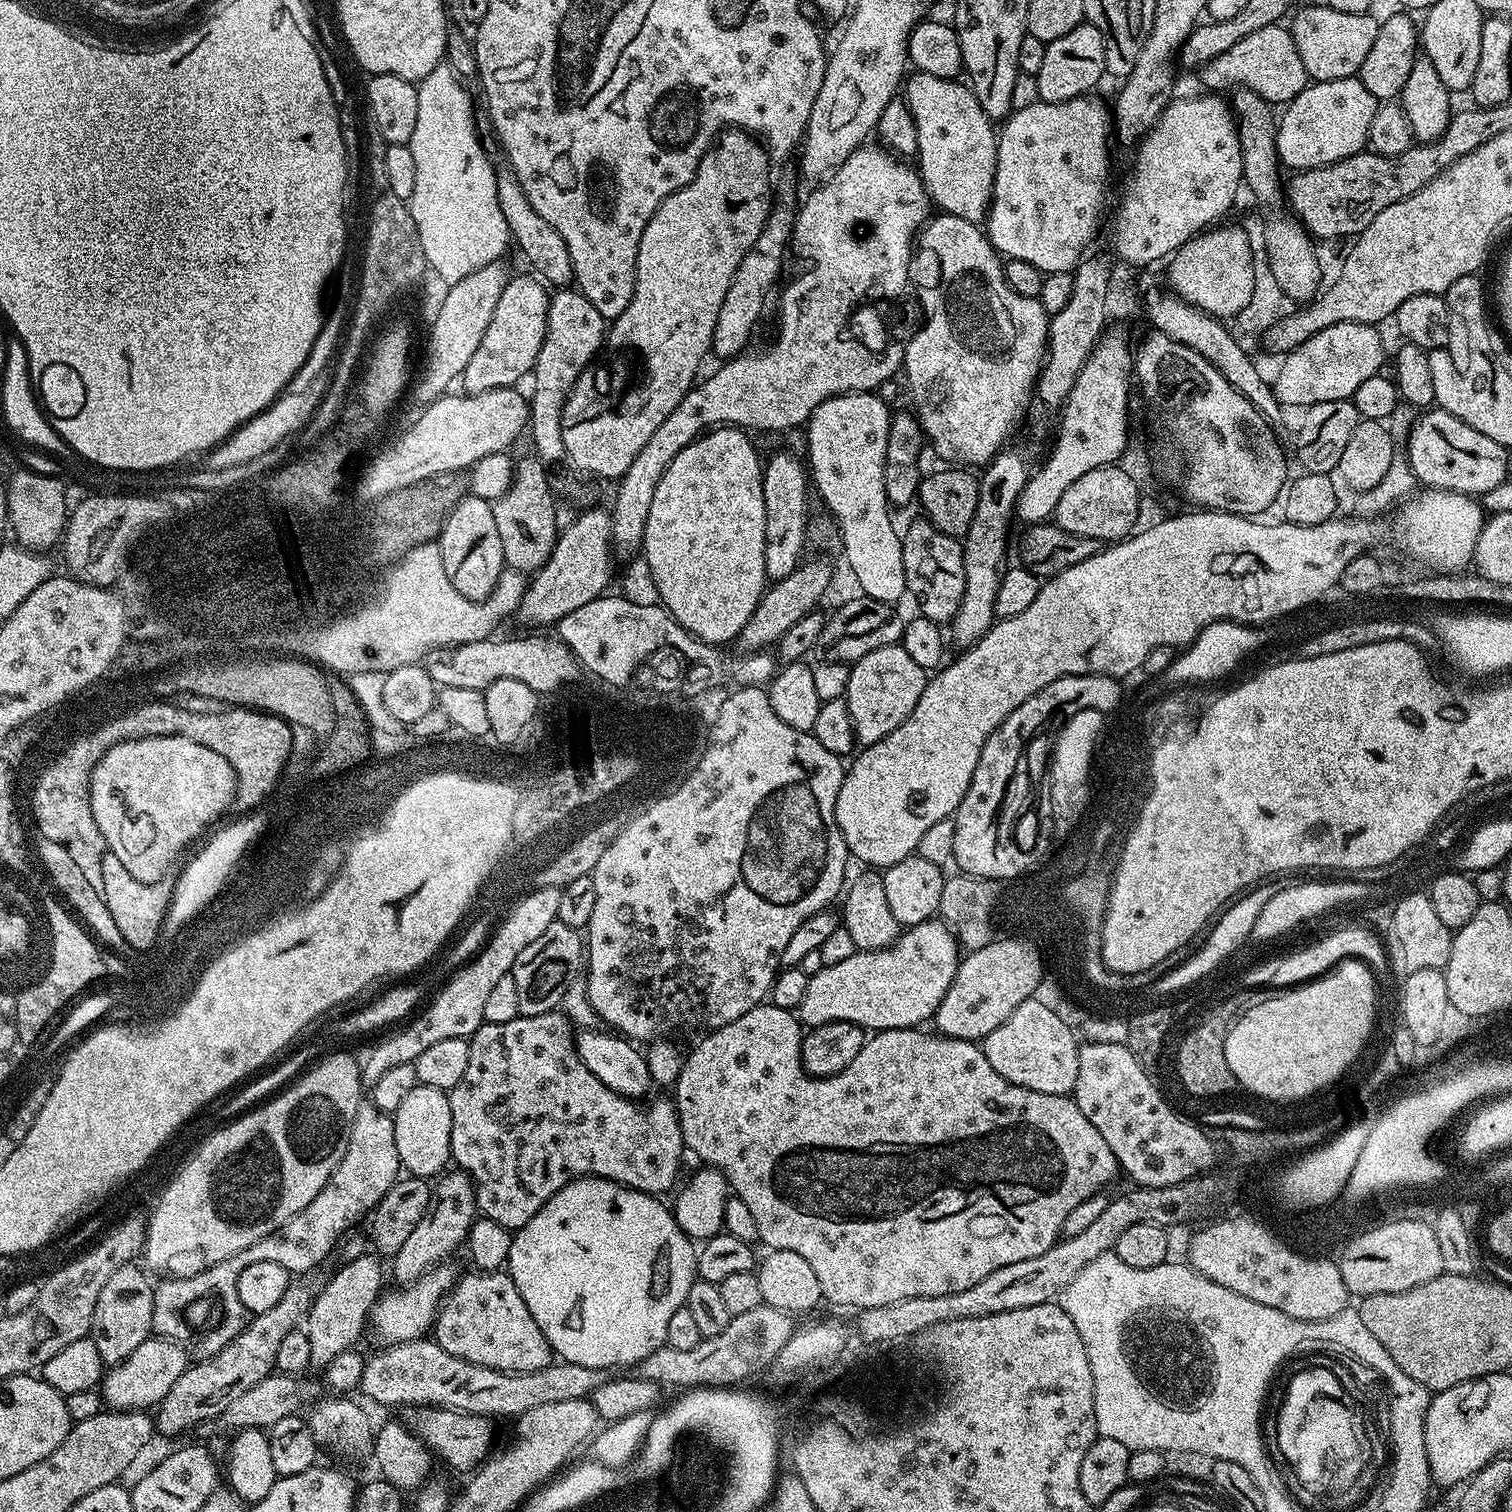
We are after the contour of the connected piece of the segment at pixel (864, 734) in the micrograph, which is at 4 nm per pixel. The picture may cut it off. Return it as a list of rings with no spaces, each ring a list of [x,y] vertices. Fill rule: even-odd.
[[[899,642],[878,646],[878,650],[870,650],[870,654],[851,665],[850,682],[843,701],[850,710],[857,745],[873,744],[898,730],[898,726],[906,722],[910,710],[918,706],[918,698],[922,698],[922,690],[929,679],[926,669],[913,662]]]

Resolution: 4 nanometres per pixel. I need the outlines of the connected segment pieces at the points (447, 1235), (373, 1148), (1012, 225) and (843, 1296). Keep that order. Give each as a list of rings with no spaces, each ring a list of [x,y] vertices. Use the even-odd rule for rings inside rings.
[[[450,1170],[443,1173],[432,1187],[430,1202],[426,1206],[426,1214],[418,1221],[417,1228],[409,1234],[402,1250],[390,1260],[390,1276],[397,1281],[397,1285],[413,1284],[419,1276],[424,1276],[449,1259],[448,1255],[456,1247],[463,1245],[468,1239],[468,1233],[472,1230],[473,1222],[478,1219],[476,1206],[476,1185],[472,1177],[459,1170]]]
[[[371,1102],[361,1103],[358,1114],[354,1114],[354,1126],[346,1154],[318,1198],[314,1198],[314,1202],[310,1202],[306,1210],[299,1212],[283,1229],[282,1234],[262,1238],[262,1242],[254,1242],[254,1246],[242,1250],[237,1256],[211,1265],[212,1276],[202,1271],[197,1276],[161,1279],[164,1281],[155,1285],[153,1294],[153,1333],[165,1340],[174,1340],[174,1334],[186,1334],[178,1312],[192,1300],[192,1296],[198,1296],[216,1286],[222,1292],[226,1308],[224,1322],[220,1326],[222,1340],[226,1336],[234,1339],[243,1328],[247,1328],[250,1319],[249,1312],[238,1299],[238,1274],[242,1274],[242,1270],[246,1270],[250,1262],[259,1260],[287,1264],[288,1271],[292,1274],[308,1274],[316,1270],[332,1250],[334,1252],[338,1242],[344,1240],[349,1231],[348,1224],[358,1223],[363,1216],[365,1219],[378,1206],[386,1190],[390,1190],[390,1186],[396,1183],[401,1172],[398,1146],[394,1146],[392,1116],[387,1112],[379,1112]]]
[[[1085,94],[1073,100],[1058,102],[1057,104],[1040,100],[1025,108],[1015,109],[1008,119],[1003,121],[1002,127],[998,132],[996,146],[996,173],[994,174],[992,204],[988,208],[986,217],[986,235],[1001,257],[1009,260],[1030,262],[1030,266],[1037,268],[1041,274],[1047,274],[1049,272],[1072,272],[1085,253],[1089,251],[1088,243],[1096,236],[1096,223],[1099,222],[1100,211],[1104,208],[1104,187],[1108,184],[1108,136],[1110,140],[1109,105],[1107,108],[1102,101],[1095,100],[1094,97],[1095,95]]]
[[[765,1002],[754,1006],[754,1010],[746,1010],[746,1014],[742,1014],[742,1018],[734,1018],[734,1022],[701,1035],[704,1037],[693,1046],[692,1053],[683,1057],[680,1073],[674,1083],[674,1090],[676,1090],[674,1103],[680,1119],[685,1149],[691,1155],[693,1152],[698,1159],[704,1160],[700,1162],[703,1162],[707,1167],[718,1169],[728,1179],[729,1189],[754,1214],[760,1244],[769,1244],[767,1247],[772,1250],[790,1250],[801,1258],[806,1258],[806,1262],[810,1262],[810,1266],[814,1269],[814,1274],[818,1278],[820,1295],[827,1303],[829,1300],[830,1303],[841,1304],[844,1308],[852,1307],[856,1308],[855,1310],[863,1310],[874,1306],[886,1306],[890,1302],[902,1302],[902,1298],[958,1294],[958,1290],[966,1290],[970,1286],[975,1286],[976,1283],[982,1282],[982,1278],[986,1278],[986,1274],[994,1274],[994,1270],[1002,1270],[1002,1266],[1010,1266],[1010,1262],[1026,1262],[1026,1258],[1038,1258],[1038,1254],[1046,1254],[1046,1250],[1050,1250],[1056,1245],[1057,1240],[1061,1239],[1066,1214],[1070,1214],[1070,1210],[1074,1210],[1074,1206],[1086,1202],[1091,1196],[1101,1195],[1105,1191],[1104,1187],[1115,1178],[1116,1172],[1118,1176],[1118,1165],[1110,1146],[1106,1146],[1106,1138],[1102,1138],[1102,1134],[1098,1134],[1098,1130],[1094,1130],[1093,1124],[1086,1119],[1086,1114],[1082,1114],[1082,1110],[1078,1110],[1075,1099],[1071,1095],[1042,1094],[1038,1090],[1018,1086],[1014,1082],[1002,1078],[1002,1074],[998,1074],[994,1070],[994,1066],[990,1066],[984,1049],[979,1043],[933,1034],[931,1031],[929,1031],[930,1033],[920,1031],[924,1030],[915,1027],[891,1028],[885,1032],[877,1031],[865,1039],[862,1050],[858,1050],[854,1062],[850,1062],[850,1066],[846,1066],[846,1070],[842,1070],[833,1076],[810,1076],[804,1071],[804,1064],[800,1061],[802,1025],[799,1019],[789,1009],[779,1008],[771,1002]]]

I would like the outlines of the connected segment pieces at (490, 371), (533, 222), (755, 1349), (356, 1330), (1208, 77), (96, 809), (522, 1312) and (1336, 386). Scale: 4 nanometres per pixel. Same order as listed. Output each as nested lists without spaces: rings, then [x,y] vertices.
[[[513,275],[508,285],[502,290],[502,298],[498,298],[498,306],[494,306],[494,318],[490,318],[490,326],[486,326],[486,334],[482,334],[482,343],[474,350],[474,358],[466,362],[466,370],[462,377],[463,391],[468,394],[482,394],[495,388],[511,388],[519,385],[519,380],[531,373],[536,364],[538,350],[542,350],[542,342],[546,332],[548,317],[548,301],[550,292],[535,275]]]
[[[504,166],[497,171],[496,185],[498,186],[498,206],[502,206],[502,214],[508,223],[508,235],[511,243],[520,247],[520,252],[524,255],[524,260],[529,264],[531,271],[545,285],[548,286],[568,286],[573,283],[572,259],[570,250],[566,250],[566,242],[562,242],[562,234],[546,222],[530,206],[530,198],[526,198],[526,192],[518,182],[518,178],[513,174],[511,168]]]
[[[762,1303],[754,1306],[754,1310],[746,1310],[746,1314],[734,1316],[722,1330],[722,1334],[705,1336],[690,1350],[674,1350],[667,1346],[654,1350],[638,1366],[638,1372],[645,1380],[653,1380],[665,1389],[678,1388],[723,1388],[740,1386],[760,1371],[767,1369],[772,1360],[780,1353],[782,1346],[794,1331],[793,1317],[789,1313],[778,1310],[774,1306]]]
[[[367,1254],[339,1265],[337,1272],[320,1286],[320,1293],[308,1311],[306,1331],[310,1342],[310,1364],[313,1369],[323,1370],[338,1354],[351,1352],[369,1327],[372,1307],[385,1291],[386,1268],[375,1255]]]
[[[1280,22],[1262,26],[1262,30],[1254,30],[1254,34],[1246,34],[1246,38],[1230,46],[1226,54],[1218,54],[1218,58],[1203,65],[1198,75],[1204,79],[1208,87],[1205,89],[1224,90],[1220,88],[1236,84],[1232,86],[1249,88],[1273,106],[1286,106],[1295,96],[1302,94],[1302,90],[1310,83],[1306,66],[1302,66],[1302,57],[1298,54],[1298,46],[1294,46],[1291,31]]]
[[[143,736],[140,739],[123,740],[121,744],[116,744],[109,749],[102,759],[93,768],[92,779],[89,782],[89,802],[92,807],[94,820],[98,824],[102,838],[107,844],[107,851],[111,855],[118,858],[118,862],[122,862],[122,866],[126,866],[126,870],[130,870],[130,874],[134,874],[134,878],[138,878],[147,884],[154,884],[158,880],[165,879],[168,867],[176,860],[176,855],[187,846],[191,840],[196,840],[231,804],[236,800],[236,775],[230,766],[230,762],[226,762],[226,758],[222,758],[222,754],[218,754],[214,750],[210,750],[206,746],[202,746],[198,742],[190,742],[190,738],[182,738],[181,736]]]
[[[472,1270],[469,1276],[461,1275],[452,1285],[451,1292],[436,1313],[434,1339],[442,1346],[442,1350],[446,1350],[446,1354],[454,1354],[466,1362],[474,1362],[478,1366],[486,1366],[499,1372],[542,1370],[554,1360],[550,1342],[546,1342],[546,1334],[538,1330],[538,1322],[534,1322],[534,1314],[526,1310],[526,1302],[522,1302],[522,1294],[518,1294],[518,1286],[514,1286],[511,1276],[504,1270],[495,1272]]]
[[[1338,322],[1334,326],[1326,326],[1318,334],[1314,334],[1302,346],[1298,346],[1293,352],[1283,357],[1284,365],[1280,373],[1274,379],[1274,391],[1276,399],[1281,405],[1299,410],[1307,410],[1318,402],[1334,402],[1335,400],[1351,400],[1352,395],[1366,382],[1368,378],[1381,375],[1384,364],[1384,340],[1380,337],[1381,329],[1371,324],[1359,324],[1358,322]]]

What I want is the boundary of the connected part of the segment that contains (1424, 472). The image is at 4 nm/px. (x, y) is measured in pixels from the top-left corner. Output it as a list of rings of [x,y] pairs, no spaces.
[[[1438,407],[1425,411],[1424,416],[1415,421],[1407,437],[1408,453],[1406,459],[1417,481],[1424,488],[1450,490],[1463,496],[1483,497],[1494,486],[1505,483],[1508,472],[1509,449],[1503,448],[1494,438],[1466,426],[1454,414],[1443,412]]]

